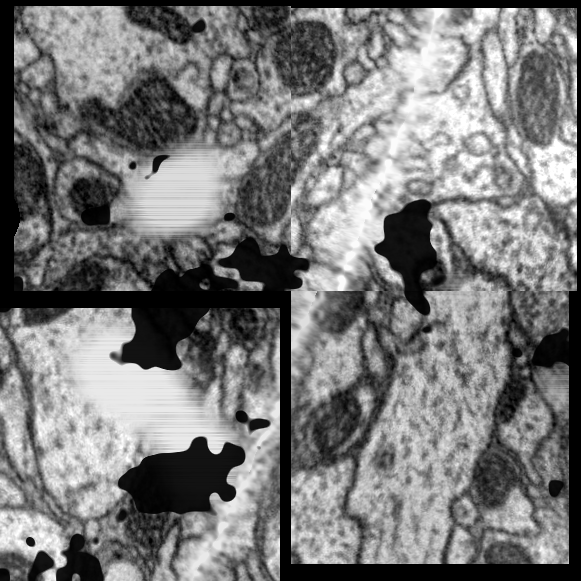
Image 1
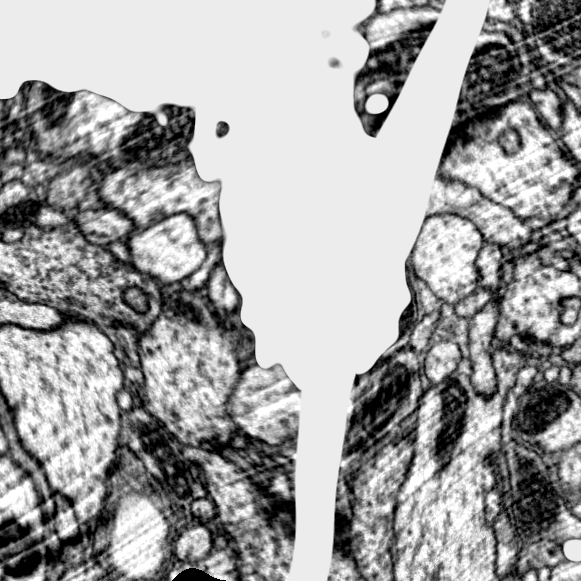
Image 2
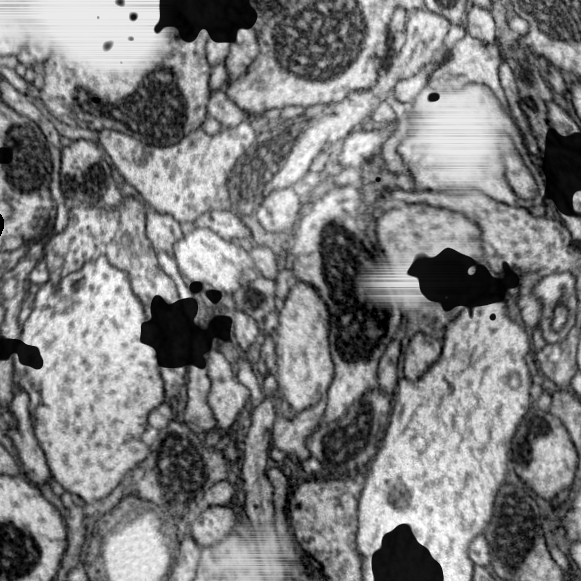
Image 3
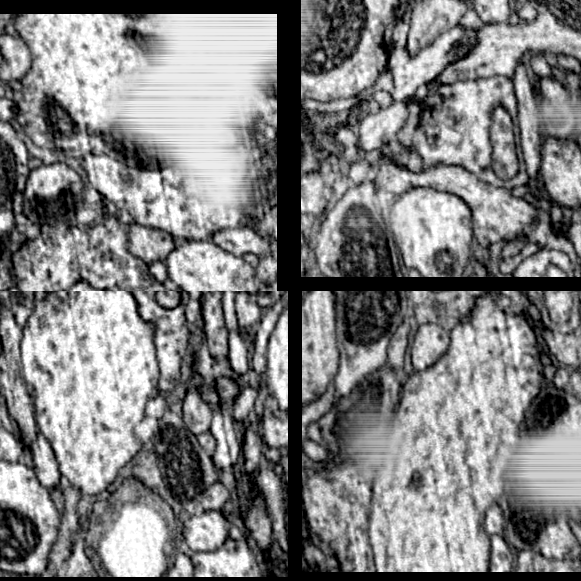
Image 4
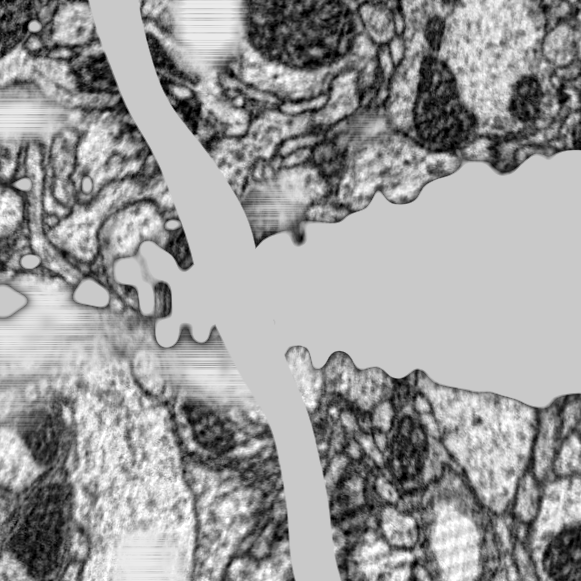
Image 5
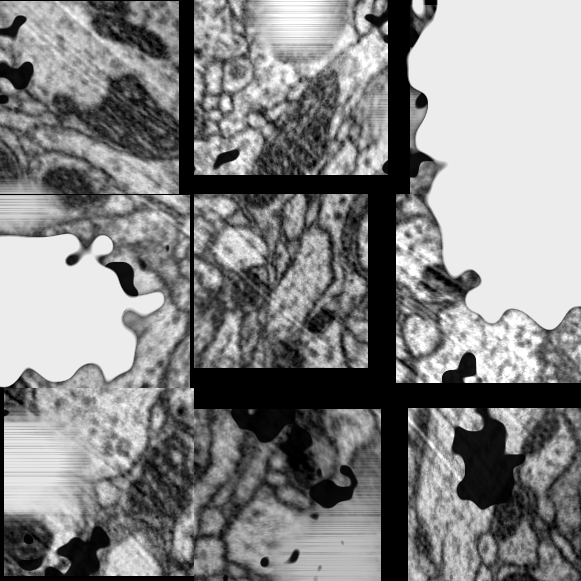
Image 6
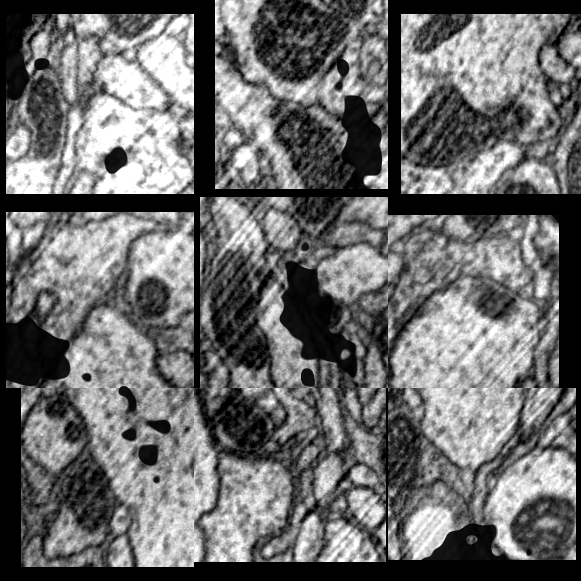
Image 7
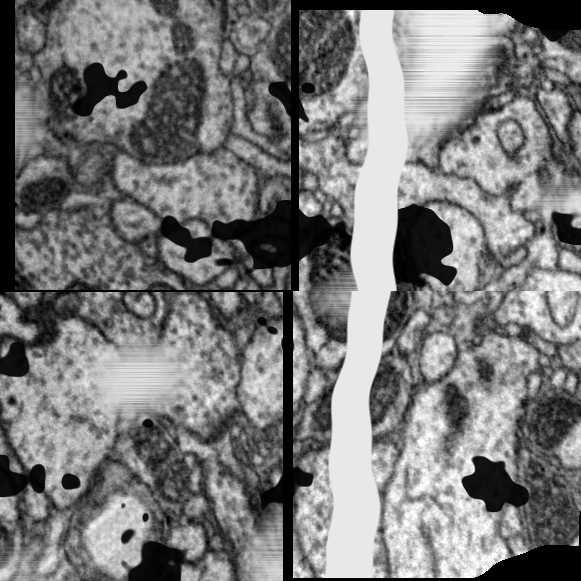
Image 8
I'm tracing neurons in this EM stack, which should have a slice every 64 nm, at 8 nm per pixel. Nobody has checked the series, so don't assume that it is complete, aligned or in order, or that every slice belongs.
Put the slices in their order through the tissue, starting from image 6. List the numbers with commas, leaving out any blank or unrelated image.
6, 1, 7, 3, 4, 5, 8, 2

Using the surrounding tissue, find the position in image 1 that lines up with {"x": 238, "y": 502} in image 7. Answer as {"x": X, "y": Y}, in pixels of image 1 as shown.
{"x": 317, "y": 512}

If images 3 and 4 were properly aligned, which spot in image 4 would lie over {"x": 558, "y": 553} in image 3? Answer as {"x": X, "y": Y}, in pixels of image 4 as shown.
{"x": 572, "y": 519}

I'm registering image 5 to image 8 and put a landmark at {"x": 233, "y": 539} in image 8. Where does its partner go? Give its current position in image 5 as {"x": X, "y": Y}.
{"x": 356, "y": 520}

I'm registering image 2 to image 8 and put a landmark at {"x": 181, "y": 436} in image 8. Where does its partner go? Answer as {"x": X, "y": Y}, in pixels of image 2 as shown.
{"x": 179, "y": 440}

